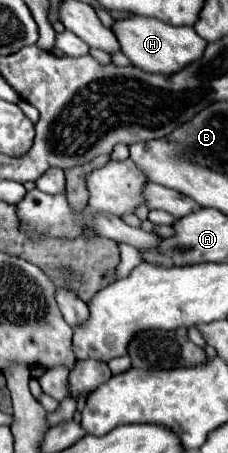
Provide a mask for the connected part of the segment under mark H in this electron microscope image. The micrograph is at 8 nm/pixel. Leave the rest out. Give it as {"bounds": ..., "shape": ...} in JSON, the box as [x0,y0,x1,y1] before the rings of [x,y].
{"bounds":[111,16,207,72],"shape":[[[129,16],[123,20],[115,20],[111,30],[121,46],[121,52],[129,58],[129,62],[145,72],[177,72],[185,68],[185,64],[197,60],[197,56],[201,56],[201,52],[207,46],[207,42],[201,40],[201,36],[197,36],[193,26],[177,28],[171,24],[161,24],[161,20],[153,20],[149,16]]]}

